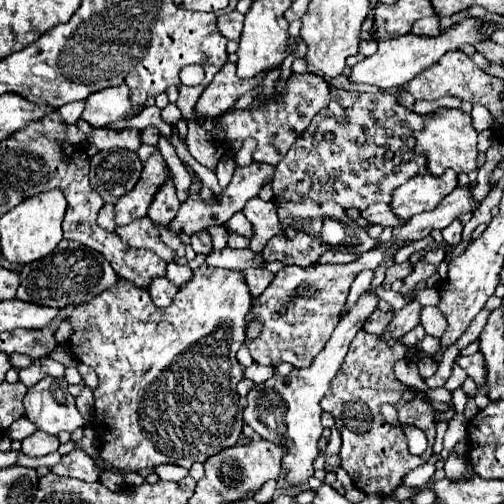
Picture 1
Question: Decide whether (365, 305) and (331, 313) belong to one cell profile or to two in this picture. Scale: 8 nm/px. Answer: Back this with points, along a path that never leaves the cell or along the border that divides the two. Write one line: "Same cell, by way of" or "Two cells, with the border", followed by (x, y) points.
Two cells, with the border (295, 368), (300, 369), (309, 366), (310, 362), (313, 362), (315, 355), (323, 349), (344, 314)

